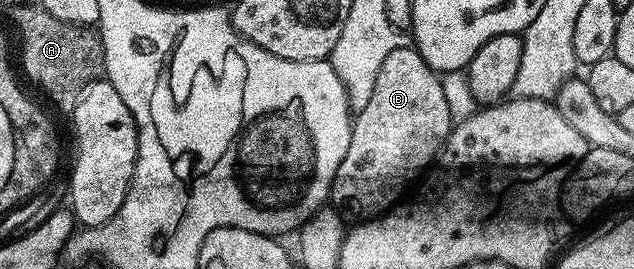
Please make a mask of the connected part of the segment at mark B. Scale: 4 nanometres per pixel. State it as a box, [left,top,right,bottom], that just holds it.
[331,44,453,216]

